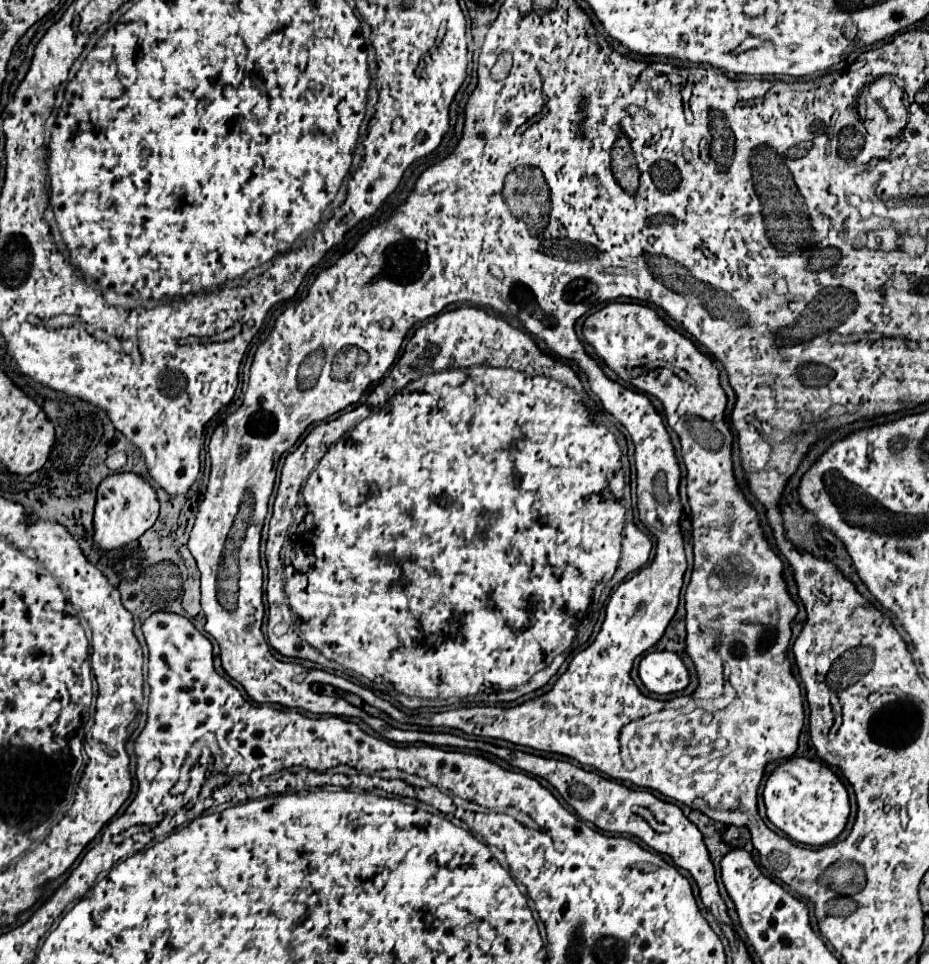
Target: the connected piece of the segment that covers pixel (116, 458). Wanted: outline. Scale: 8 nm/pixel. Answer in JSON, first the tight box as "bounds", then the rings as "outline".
{"bounds":[106,451,128,471],"outline":[[[118,451],[118,453],[112,453],[112,455],[106,457],[106,467],[112,469],[112,471],[118,471],[118,469],[122,469],[126,465],[126,461],[128,461],[126,453]]]}

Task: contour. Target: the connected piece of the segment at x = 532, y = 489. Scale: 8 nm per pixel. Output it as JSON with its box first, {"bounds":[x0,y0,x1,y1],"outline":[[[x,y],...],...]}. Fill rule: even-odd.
{"bounds":[264,307,652,707],"outline":[[[460,307],[454,311],[440,313],[436,319],[424,323],[422,327],[416,329],[416,333],[412,335],[412,339],[404,349],[404,355],[398,359],[396,365],[390,369],[390,373],[384,379],[378,381],[378,385],[358,405],[358,409],[350,413],[342,413],[338,419],[330,419],[316,425],[306,435],[306,439],[292,453],[288,453],[284,461],[280,487],[274,501],[274,513],[270,519],[268,543],[264,551],[268,561],[266,597],[270,605],[268,609],[270,615],[268,615],[266,629],[268,629],[270,645],[286,657],[310,659],[320,663],[322,669],[332,669],[332,671],[338,671],[342,665],[344,669],[352,669],[370,681],[390,683],[398,693],[404,693],[408,697],[424,697],[424,699],[412,699],[408,707],[426,707],[430,705],[428,699],[468,697],[478,693],[488,693],[488,695],[502,693],[506,689],[524,685],[534,673],[538,673],[544,667],[548,669],[548,673],[556,673],[566,659],[564,651],[572,645],[568,649],[572,653],[574,649],[578,649],[590,639],[588,635],[586,639],[580,637],[580,641],[574,641],[578,637],[578,625],[588,617],[592,605],[598,601],[608,581],[612,579],[612,585],[616,587],[626,575],[642,569],[650,557],[650,549],[652,549],[650,539],[632,523],[632,517],[628,517],[625,525],[626,508],[622,497],[625,496],[625,489],[630,487],[627,448],[620,448],[616,443],[616,437],[608,431],[608,427],[604,427],[602,423],[594,423],[592,413],[586,405],[586,393],[582,391],[582,383],[578,375],[570,369],[570,365],[558,359],[552,361],[550,355],[546,355],[544,351],[540,351],[540,347],[536,347],[530,335],[508,325],[504,319],[496,319],[488,315],[484,309]],[[410,379],[416,379],[422,383],[422,395],[424,395],[422,399],[430,399],[426,403],[430,403],[432,407],[424,407],[424,403],[420,403],[420,399],[416,399],[416,395],[408,391]],[[282,543],[284,543],[284,569],[280,561]]]}

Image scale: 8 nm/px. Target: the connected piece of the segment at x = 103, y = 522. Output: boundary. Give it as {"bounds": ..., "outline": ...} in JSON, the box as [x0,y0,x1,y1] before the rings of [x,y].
{"bounds":[92,473,158,551],"outline":[[[114,473],[108,475],[98,485],[96,511],[94,511],[94,535],[92,543],[96,549],[112,551],[120,549],[132,541],[138,541],[158,517],[158,499],[154,489],[134,473]]]}

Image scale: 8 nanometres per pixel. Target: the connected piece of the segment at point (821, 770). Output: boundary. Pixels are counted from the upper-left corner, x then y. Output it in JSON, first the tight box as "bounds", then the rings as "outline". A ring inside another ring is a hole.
{"bounds":[764,757,850,847],"outline":[[[794,757],[782,763],[766,781],[764,803],[768,819],[784,831],[792,841],[822,847],[832,843],[844,829],[850,817],[848,791],[838,775],[820,761]]]}

